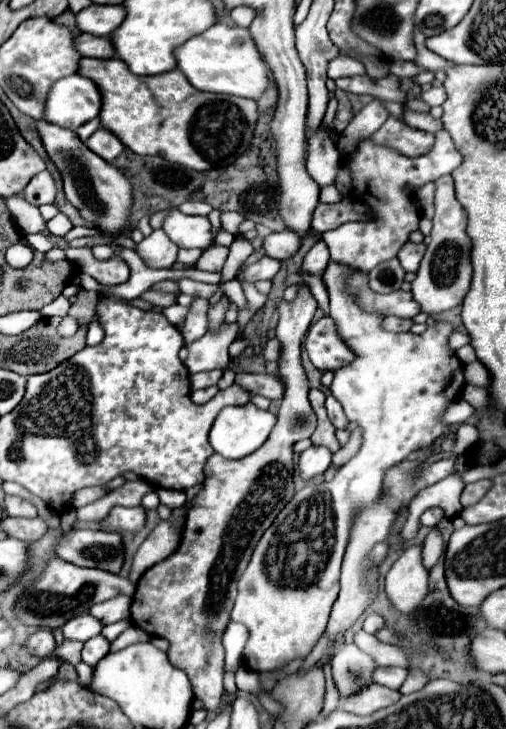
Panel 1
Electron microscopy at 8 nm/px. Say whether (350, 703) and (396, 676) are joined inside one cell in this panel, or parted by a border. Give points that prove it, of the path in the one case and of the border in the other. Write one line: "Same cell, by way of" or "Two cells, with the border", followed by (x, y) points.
Two cells, with the border (372, 682), (382, 684), (383, 686), (388, 686), (390, 689), (399, 691)

